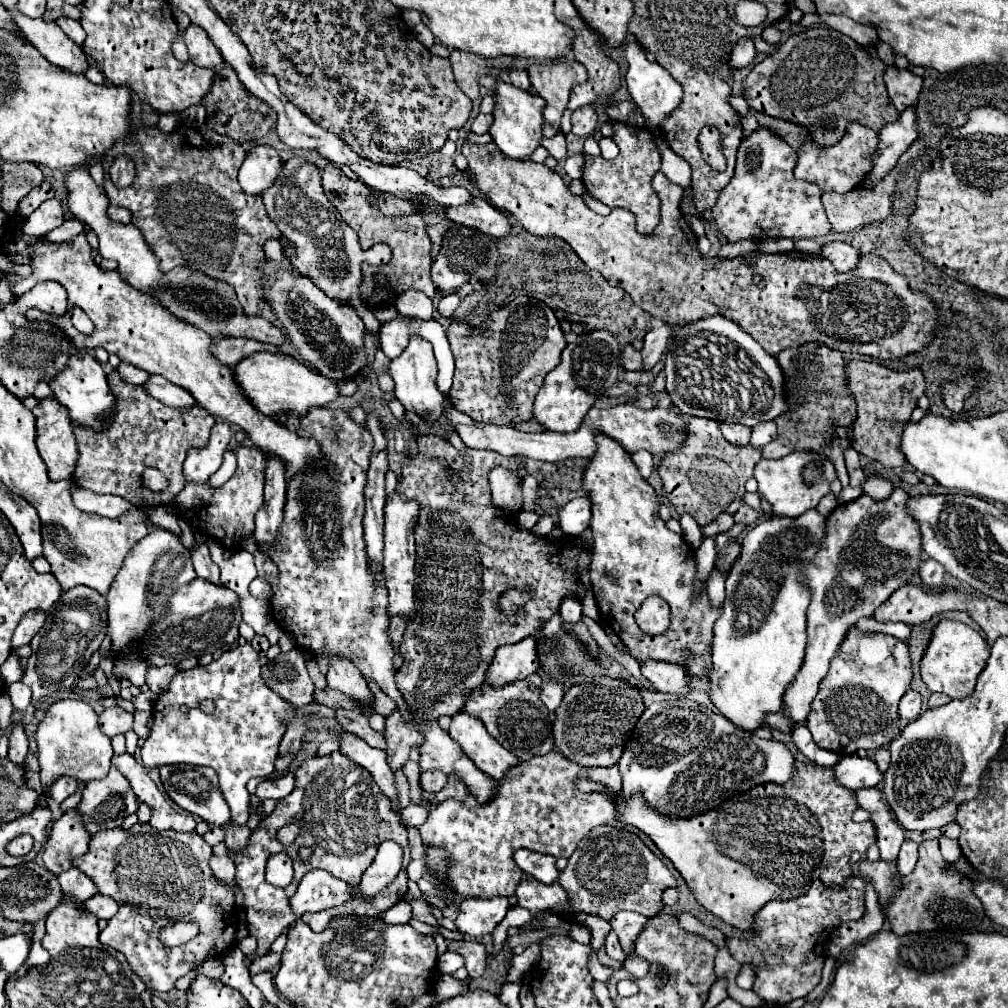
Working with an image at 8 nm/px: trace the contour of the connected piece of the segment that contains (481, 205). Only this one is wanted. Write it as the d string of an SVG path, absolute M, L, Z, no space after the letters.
M470 199L466 205L458 207L444 207L444 215L456 225L474 227L492 237L504 237L510 231L506 213L482 199Z

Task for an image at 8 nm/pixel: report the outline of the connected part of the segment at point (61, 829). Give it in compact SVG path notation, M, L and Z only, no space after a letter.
M78 809L64 813L58 821L54 821L50 837L44 849L44 865L50 873L60 875L72 867L72 859L84 855L88 851L90 835L82 825L82 817Z

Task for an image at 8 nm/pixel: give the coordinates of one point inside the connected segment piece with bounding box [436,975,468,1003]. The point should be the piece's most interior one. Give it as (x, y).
(447, 987)

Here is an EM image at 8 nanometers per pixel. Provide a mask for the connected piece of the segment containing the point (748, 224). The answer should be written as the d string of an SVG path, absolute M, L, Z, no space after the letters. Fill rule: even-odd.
M758 127L742 139L738 147L736 173L732 183L720 193L712 215L718 233L728 241L736 243L742 239L816 239L830 231L824 207L820 203L822 191L812 185L794 179L796 151L766 127Z

